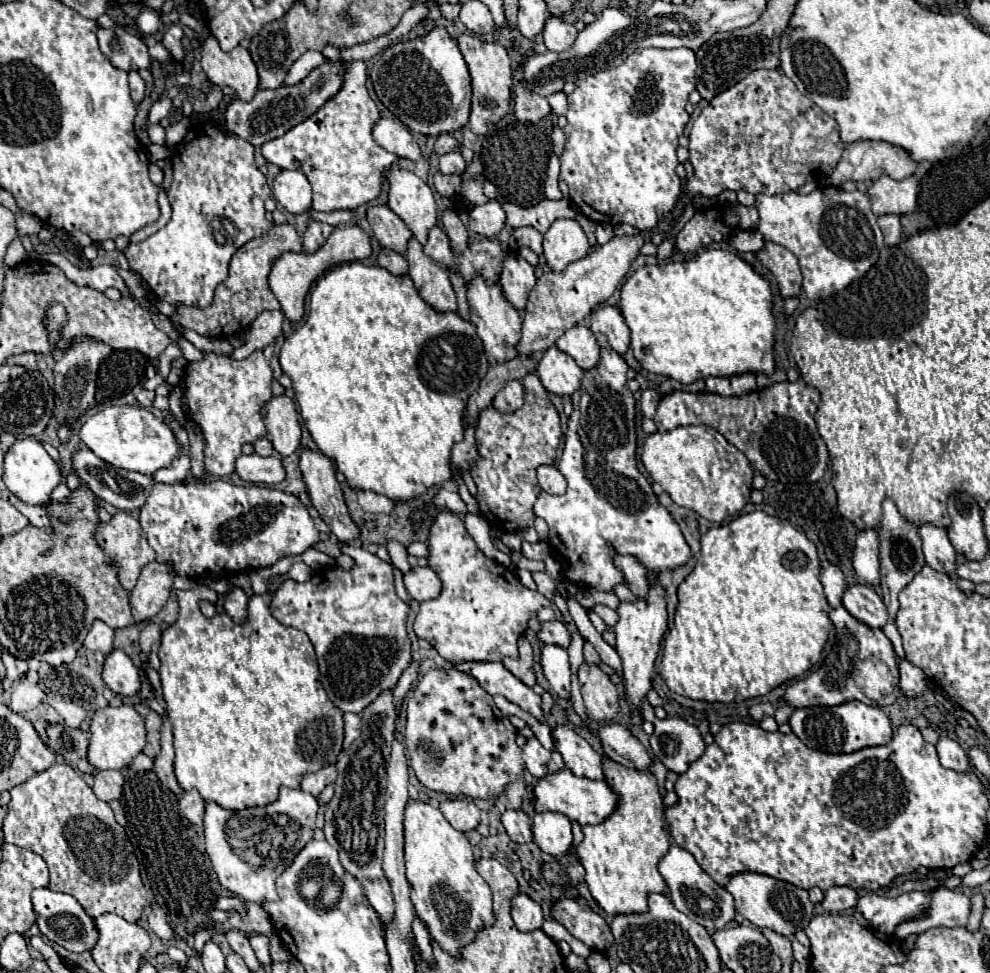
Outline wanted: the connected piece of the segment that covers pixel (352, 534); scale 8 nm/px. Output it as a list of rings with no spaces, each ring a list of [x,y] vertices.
[[[305,448],[301,452],[299,468],[303,472],[303,480],[307,484],[307,492],[309,492],[311,504],[321,514],[321,518],[329,526],[329,530],[339,538],[341,544],[351,544],[353,540],[357,540],[359,538],[359,528],[357,528],[357,524],[353,522],[353,518],[351,518],[351,514],[347,510],[341,486],[339,486],[339,482],[335,478],[335,460],[325,456],[323,452],[315,452],[311,448]]]

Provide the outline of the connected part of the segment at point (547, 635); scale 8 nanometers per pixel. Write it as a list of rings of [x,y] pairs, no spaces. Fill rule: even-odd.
[[[559,620],[543,622],[543,624],[541,624],[541,630],[537,632],[537,636],[539,636],[541,642],[545,642],[545,644],[557,644],[557,646],[563,646],[563,648],[567,648],[569,642],[571,642],[569,630],[567,630],[565,624],[559,622]]]

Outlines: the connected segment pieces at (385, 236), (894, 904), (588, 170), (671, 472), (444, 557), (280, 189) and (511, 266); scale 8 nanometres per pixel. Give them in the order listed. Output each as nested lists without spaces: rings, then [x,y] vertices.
[[[377,204],[367,210],[367,222],[371,226],[373,236],[383,248],[391,248],[399,254],[405,254],[407,242],[413,234],[393,210],[389,210],[385,204]]]
[[[869,892],[859,898],[857,910],[871,922],[875,930],[891,936],[893,928],[901,924],[901,920],[921,916],[921,912],[925,912],[925,904],[929,904],[927,892],[905,892],[895,898]]]
[[[643,48],[627,56],[617,68],[595,72],[577,80],[577,88],[569,94],[567,126],[563,128],[567,142],[561,154],[561,180],[569,186],[569,198],[575,206],[593,222],[601,224],[631,224],[637,230],[653,228],[661,216],[673,212],[679,194],[681,180],[675,172],[677,138],[683,134],[689,114],[685,110],[691,90],[695,90],[695,52],[689,48]]]
[[[679,426],[671,432],[655,432],[645,440],[641,460],[649,476],[663,486],[675,504],[701,514],[709,522],[721,524],[749,502],[753,468],[743,452],[711,426]]]
[[[443,510],[435,516],[429,530],[429,566],[443,582],[443,590],[437,598],[421,602],[421,610],[415,618],[415,634],[427,642],[447,662],[497,662],[505,656],[517,658],[517,638],[525,632],[527,620],[549,600],[541,592],[525,588],[519,578],[505,578],[507,570],[487,558],[469,536],[465,522]]]
[[[281,170],[271,190],[275,200],[291,214],[301,214],[311,206],[311,184],[301,170]]]
[[[507,252],[503,260],[503,270],[499,276],[499,284],[503,288],[505,298],[517,308],[523,310],[531,288],[535,286],[535,268],[521,258],[519,252]]]

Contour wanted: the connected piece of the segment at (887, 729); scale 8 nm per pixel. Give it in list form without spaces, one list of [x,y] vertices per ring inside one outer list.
[[[851,700],[839,706],[797,708],[789,718],[789,726],[807,748],[817,748],[825,752],[855,752],[867,746],[881,746],[887,744],[893,734],[891,722],[881,712],[881,708],[867,706],[859,700]]]

